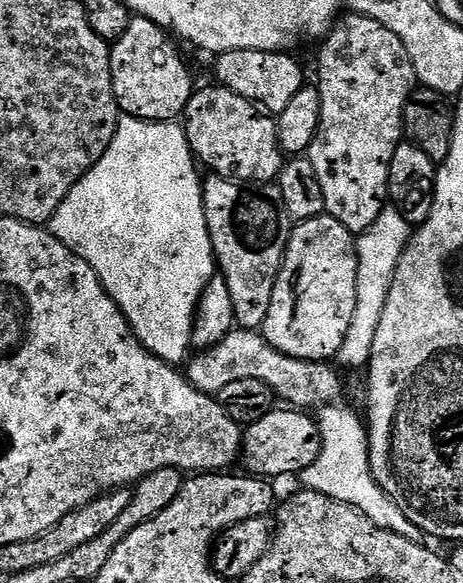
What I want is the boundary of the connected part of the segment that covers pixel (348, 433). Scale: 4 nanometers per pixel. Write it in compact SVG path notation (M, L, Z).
M342 405L321 407L319 414L322 415L317 415L316 418L322 437L320 456L316 456L313 464L302 470L301 485L307 490L315 490L332 500L356 508L361 514L368 516L372 524L390 530L396 536L404 536L404 540L412 540L412 544L420 544L428 548L428 552L445 555L447 539L437 538L416 528L416 524L412 524L412 520L408 520L397 504L386 495L384 488L378 486L374 474L370 471L370 435L367 423L358 419L356 411Z

